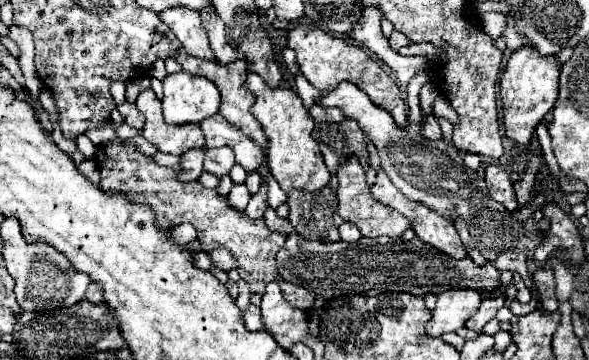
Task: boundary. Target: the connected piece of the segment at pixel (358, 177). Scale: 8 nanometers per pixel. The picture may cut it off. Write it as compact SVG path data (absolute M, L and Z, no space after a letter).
M350 156L346 162L342 162L340 168L336 170L336 176L338 176L338 192L336 192L338 194L338 214L342 216L344 222L352 222L354 226L358 226L362 236L400 238L410 228L410 222L400 212L396 212L384 204L378 204L378 200L374 200L374 196L370 194L370 188L366 184L364 168L360 166L358 158Z

